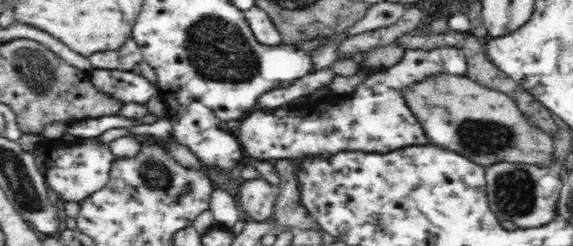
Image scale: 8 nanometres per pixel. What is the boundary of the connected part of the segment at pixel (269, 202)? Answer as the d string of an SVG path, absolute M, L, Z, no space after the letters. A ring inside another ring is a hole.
M264 177L244 181L238 192L238 204L248 216L246 220L265 222L269 216L273 216L277 194L278 189Z

